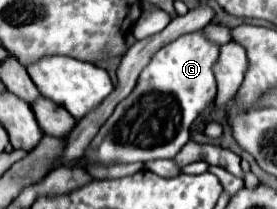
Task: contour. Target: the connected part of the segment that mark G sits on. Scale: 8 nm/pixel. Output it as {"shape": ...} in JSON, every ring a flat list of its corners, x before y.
{"shape":[[197,30,179,36,155,52,133,92,117,104,115,112,89,144,85,160,89,164,113,164,175,158,189,142,189,126,193,120,213,104,217,96,213,66,219,60,219,48,221,46,211,42,203,30]]}

